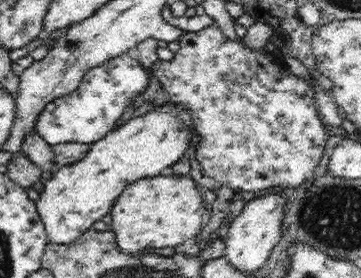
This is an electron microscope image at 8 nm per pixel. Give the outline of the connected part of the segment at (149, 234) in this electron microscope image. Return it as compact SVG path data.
M163 173L137 180L122 191L111 209L112 231L116 235L118 248L134 255L145 248L174 248L189 243L202 228L205 202L196 182L191 178Z

